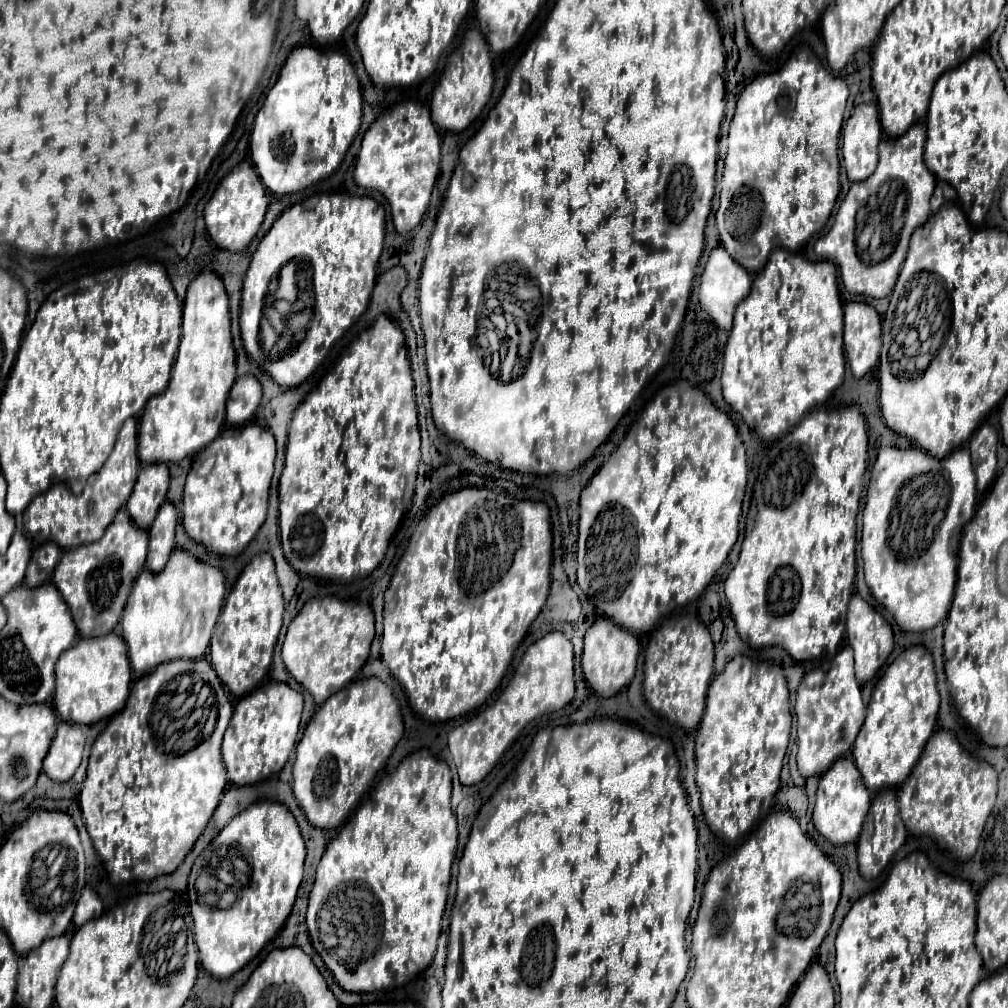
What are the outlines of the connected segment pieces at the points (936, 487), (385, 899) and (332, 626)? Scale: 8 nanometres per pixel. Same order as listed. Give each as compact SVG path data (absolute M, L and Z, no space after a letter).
M881 447L871 469L867 501L863 509L861 551L865 583L871 595L895 617L903 631L919 633L933 629L947 617L957 583L957 551L965 525L977 507L977 481L967 449L957 449L947 459L931 459L923 449Z
M421 749L361 801L359 809L327 845L309 895L307 929L315 951L347 993L373 993L401 987L423 973L435 959L441 919L457 851L457 819L451 811L451 771L427 749Z
M337 597L311 599L291 621L283 641L283 661L291 677L301 683L317 705L351 683L369 657L373 641L373 611L365 603L339 601Z

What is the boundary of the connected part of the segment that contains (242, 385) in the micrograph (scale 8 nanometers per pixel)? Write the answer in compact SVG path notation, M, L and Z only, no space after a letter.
M253 375L239 377L227 399L227 423L229 425L245 425L253 413L257 411L261 401L261 385Z

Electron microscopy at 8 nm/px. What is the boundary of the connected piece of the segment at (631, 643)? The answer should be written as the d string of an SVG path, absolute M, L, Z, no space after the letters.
M611 619L595 621L585 635L585 647L581 655L581 667L587 685L601 697L615 697L635 677L637 657L639 641L629 631L623 631L623 627L611 623Z

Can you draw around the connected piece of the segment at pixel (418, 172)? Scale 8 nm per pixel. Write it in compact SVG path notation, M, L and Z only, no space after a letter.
M399 103L381 115L363 137L363 145L355 165L355 183L385 195L391 207L391 219L397 233L415 229L431 199L433 185L439 175L441 135L431 127L431 115L425 105Z

